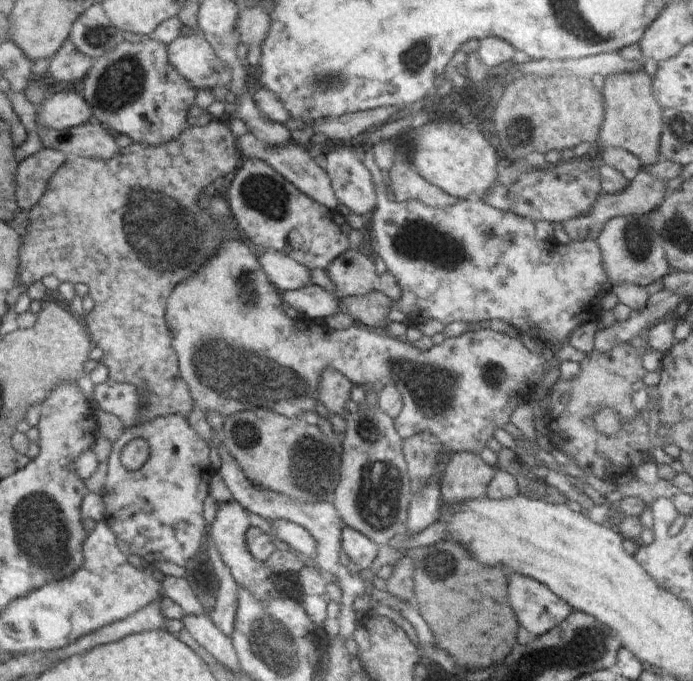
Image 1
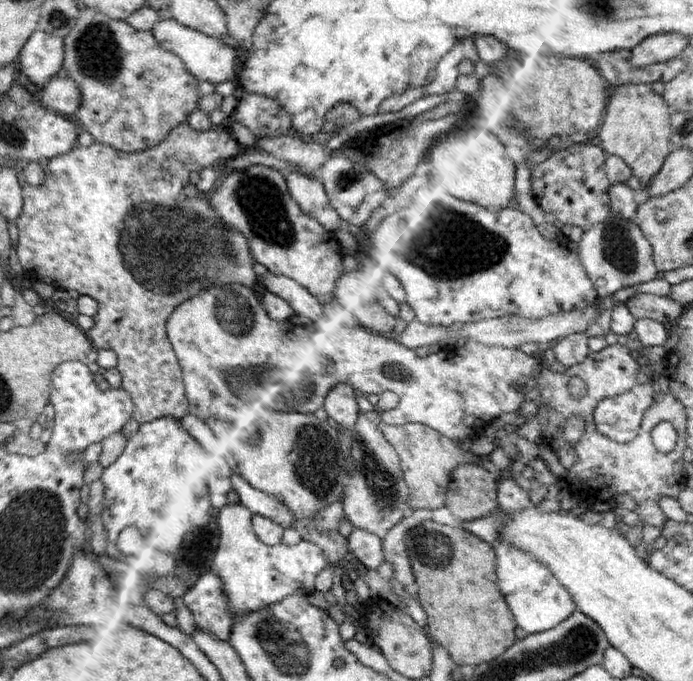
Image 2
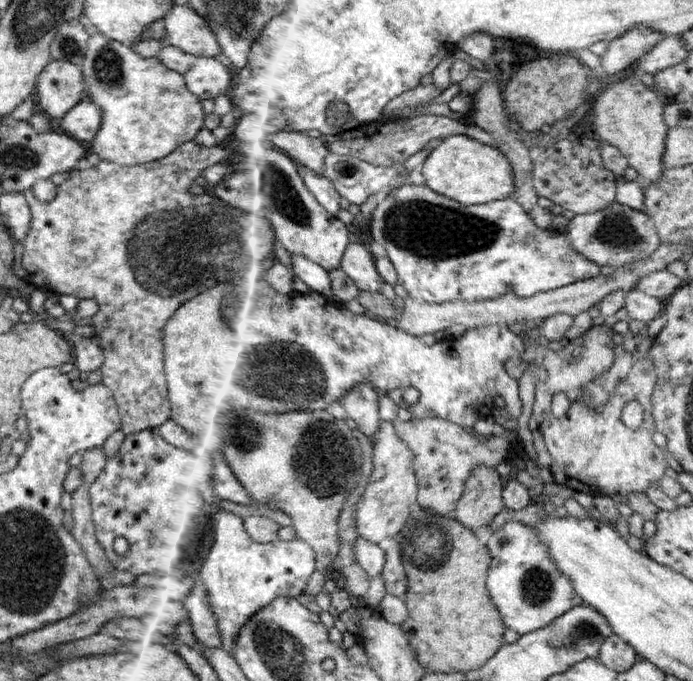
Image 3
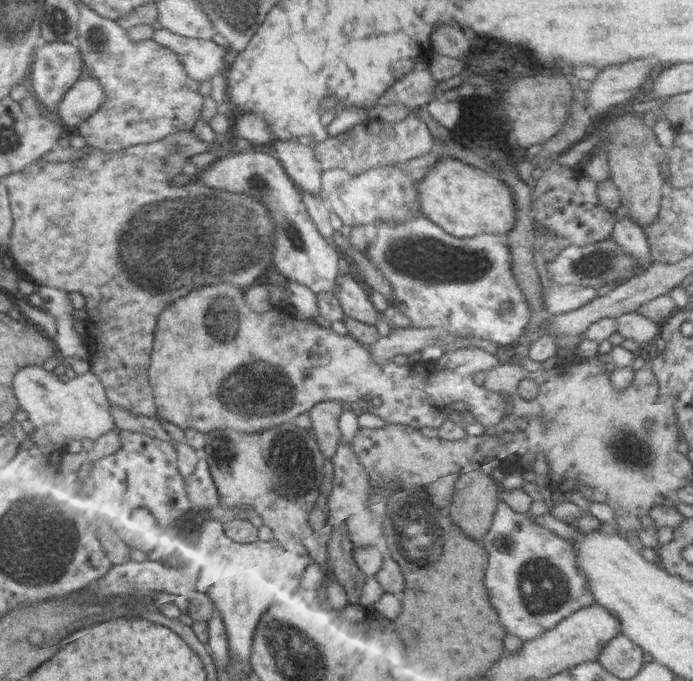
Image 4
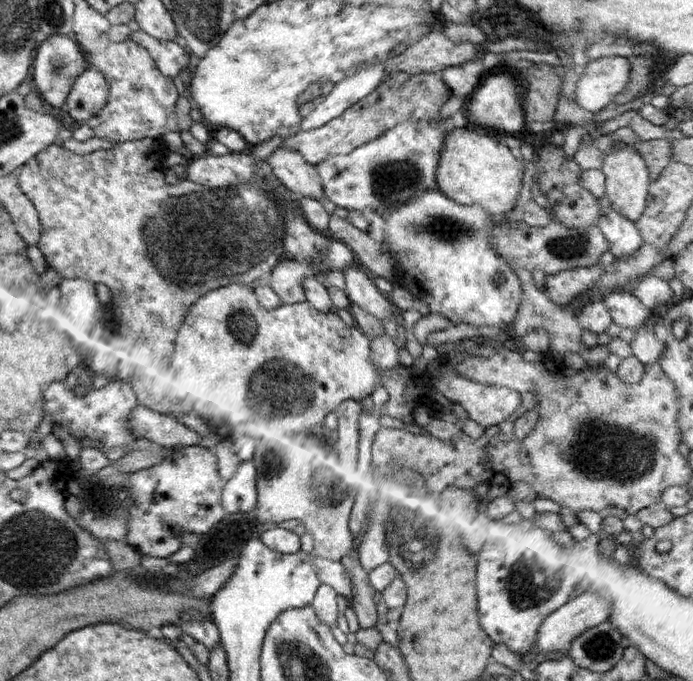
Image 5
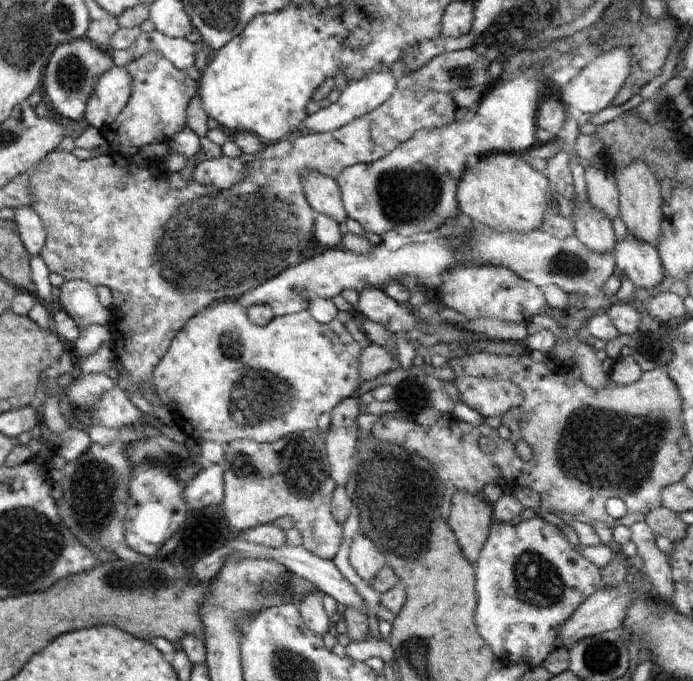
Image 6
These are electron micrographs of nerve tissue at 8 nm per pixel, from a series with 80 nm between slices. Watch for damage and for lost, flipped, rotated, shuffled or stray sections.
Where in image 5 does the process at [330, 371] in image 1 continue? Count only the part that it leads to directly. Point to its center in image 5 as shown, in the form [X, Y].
[348, 418]

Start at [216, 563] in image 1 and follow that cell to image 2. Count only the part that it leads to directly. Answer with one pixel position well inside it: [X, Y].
[213, 615]

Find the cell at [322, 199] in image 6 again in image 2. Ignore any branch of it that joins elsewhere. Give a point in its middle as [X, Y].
[308, 157]

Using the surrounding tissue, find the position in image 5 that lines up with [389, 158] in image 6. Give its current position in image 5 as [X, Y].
[376, 142]

